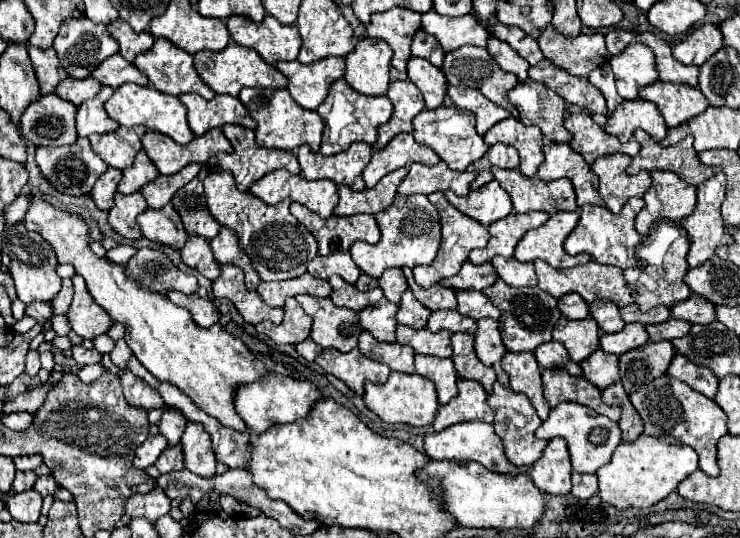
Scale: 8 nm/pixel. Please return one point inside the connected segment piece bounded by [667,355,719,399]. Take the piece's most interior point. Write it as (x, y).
(699, 378)

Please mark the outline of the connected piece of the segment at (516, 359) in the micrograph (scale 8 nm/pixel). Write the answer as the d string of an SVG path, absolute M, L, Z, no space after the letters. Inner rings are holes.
M507 353L503 357L503 371L509 375L509 387L517 393L523 393L531 399L539 417L549 415L549 405L543 401L541 387L541 367L535 361L533 353Z

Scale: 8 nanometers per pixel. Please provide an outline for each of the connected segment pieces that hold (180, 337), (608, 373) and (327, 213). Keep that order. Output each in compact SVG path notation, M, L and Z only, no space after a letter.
M33 195L29 197L29 209L23 223L29 231L37 231L53 247L59 263L71 263L85 279L93 299L115 321L127 327L123 339L149 373L153 373L159 381L177 385L193 399L193 403L197 403L197 407L219 419L225 427L245 433L245 423L241 423L241 417L233 411L233 391L241 383L253 383L261 375L267 375L269 369L251 355L241 339L229 335L219 323L213 327L199 327L185 307L175 305L167 295L141 289L135 279L129 279L125 275L125 265L117 265L107 257L97 257L89 247L89 227L81 215L71 215Z
M597 349L595 353L591 353L579 365L583 369L585 379L589 379L601 391L605 387L609 387L611 383L619 381L619 357L611 355L611 353L605 353L603 349Z
M275 169L253 183L251 193L261 201L275 205L283 199L293 199L319 213L321 217L331 217L333 209L339 203L337 185L329 179L307 181L301 175L293 175L285 169Z

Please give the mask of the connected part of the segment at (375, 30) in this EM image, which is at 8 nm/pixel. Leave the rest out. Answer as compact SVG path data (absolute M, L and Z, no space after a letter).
M393 7L383 13L375 13L371 21L365 25L369 37L383 39L393 49L391 65L397 71L405 71L407 59L411 57L411 39L415 31L421 27L421 15L403 7Z

